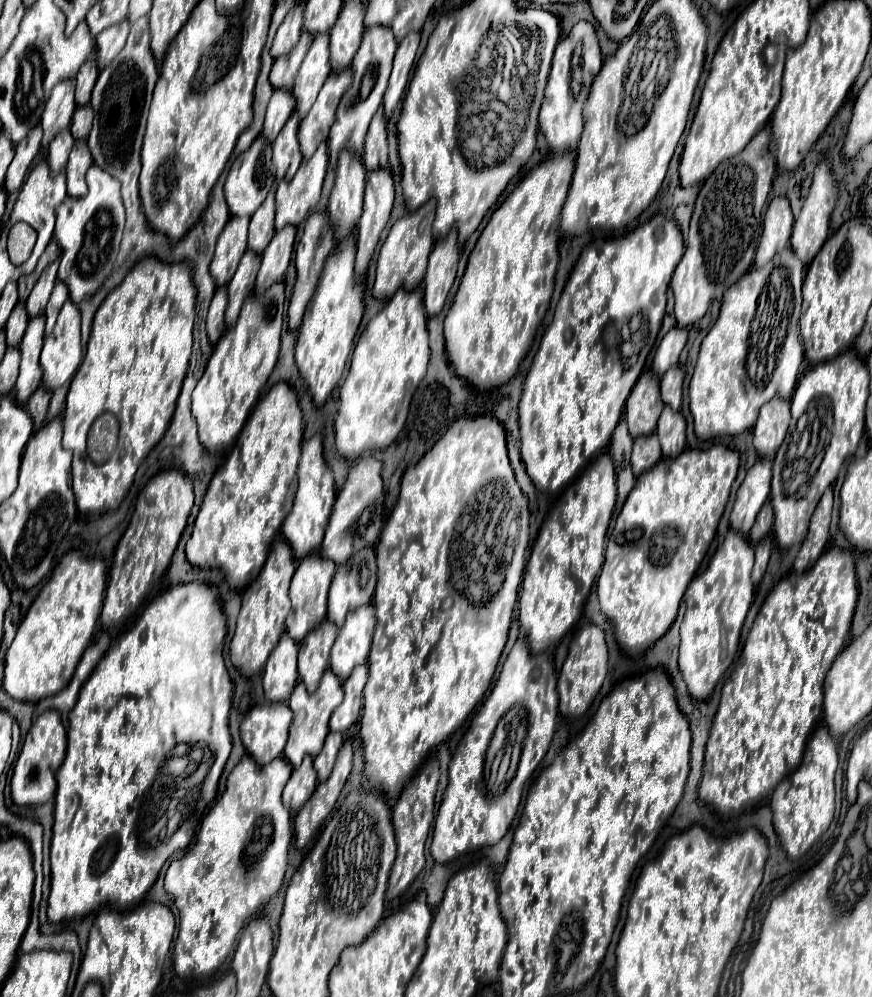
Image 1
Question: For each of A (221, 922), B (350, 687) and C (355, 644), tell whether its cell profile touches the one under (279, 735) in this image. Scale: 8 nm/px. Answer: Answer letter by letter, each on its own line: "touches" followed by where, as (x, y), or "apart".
A: touches (259, 762)
B: apart
C: apart

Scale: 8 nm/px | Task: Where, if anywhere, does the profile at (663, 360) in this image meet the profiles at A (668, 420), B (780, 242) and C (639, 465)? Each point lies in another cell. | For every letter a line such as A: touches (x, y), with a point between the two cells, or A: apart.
A: apart
B: apart
C: apart

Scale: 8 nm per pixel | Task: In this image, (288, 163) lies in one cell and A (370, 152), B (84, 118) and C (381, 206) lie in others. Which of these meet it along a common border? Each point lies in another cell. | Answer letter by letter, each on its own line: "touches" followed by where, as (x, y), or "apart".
A: apart
B: apart
C: apart

